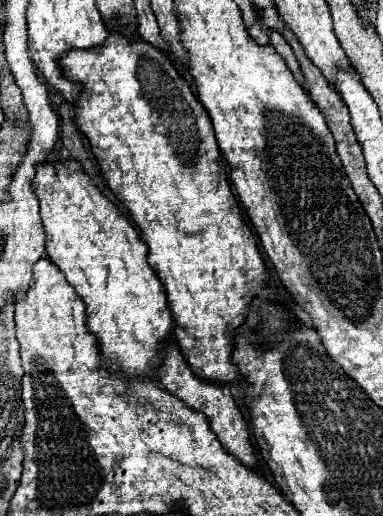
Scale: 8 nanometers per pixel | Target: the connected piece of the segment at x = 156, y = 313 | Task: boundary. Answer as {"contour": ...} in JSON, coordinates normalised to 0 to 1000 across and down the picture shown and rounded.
{"contour":[[[172,306],[146,314],[115,314],[115,322],[94,329],[84,360],[94,360],[94,380],[104,388],[104,422],[120,450],[125,500],[172,531],[172,543],[225,585],[225,628],[230,640],[256,655],[277,705],[287,709],[287,717],[324,721],[334,729],[402,733],[413,717],[418,678],[428,671],[428,659],[449,651],[454,624],[433,585],[433,562],[397,516],[386,512],[386,477],[360,457],[355,442],[334,430],[334,422],[319,419],[308,403],[225,341],[204,310]]]}

